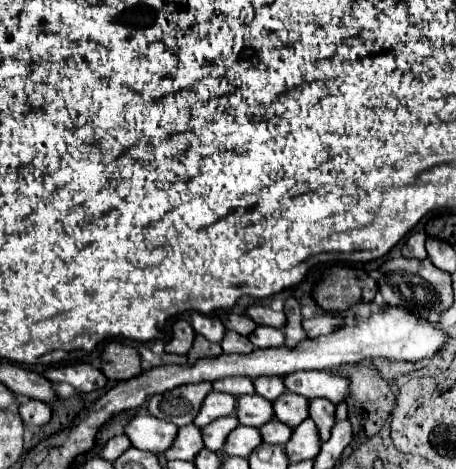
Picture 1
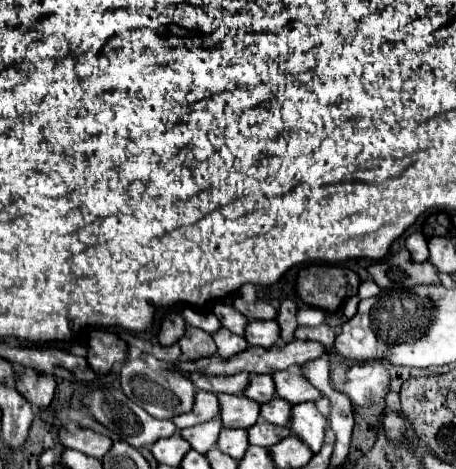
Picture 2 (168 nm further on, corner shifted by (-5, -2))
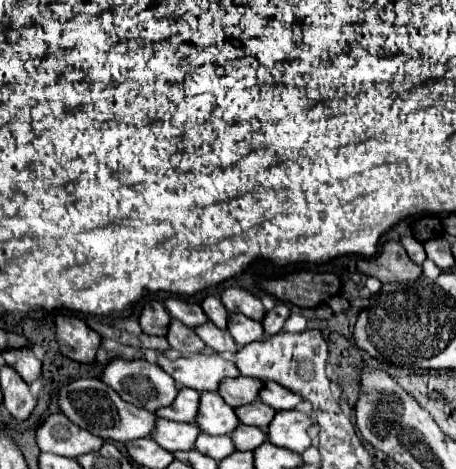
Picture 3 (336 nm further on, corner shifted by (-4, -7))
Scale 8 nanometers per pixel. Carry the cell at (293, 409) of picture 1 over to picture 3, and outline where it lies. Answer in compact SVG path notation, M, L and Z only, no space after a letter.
M256 400L256 402L248 404L248 406L236 408L236 414L238 414L242 424L250 424L250 426L258 426L258 428L268 428L268 424L272 422L272 416L276 412L272 408L268 408L268 404L264 404L262 400Z

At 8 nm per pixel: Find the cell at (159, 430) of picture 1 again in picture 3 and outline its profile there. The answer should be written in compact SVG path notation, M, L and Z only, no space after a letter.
M78 378L60 388L60 408L80 428L102 436L104 440L128 442L136 438L148 438L156 430L156 414L124 402L112 388L98 378Z

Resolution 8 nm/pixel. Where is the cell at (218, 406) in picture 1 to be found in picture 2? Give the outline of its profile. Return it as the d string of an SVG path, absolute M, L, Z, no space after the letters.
M197 391L195 401L193 401L193 409L189 413L173 417L173 423L179 429L185 429L185 427L193 427L197 423L205 423L209 419L215 419L217 415L219 415L217 397L209 391Z

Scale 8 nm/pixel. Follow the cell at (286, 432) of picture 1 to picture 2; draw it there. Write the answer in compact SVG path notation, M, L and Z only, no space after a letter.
M259 419L253 427L247 429L249 445L259 445L259 447L271 447L273 443L279 443L281 439L285 439L285 435L289 435L287 427L277 427L277 425L265 423L263 419Z

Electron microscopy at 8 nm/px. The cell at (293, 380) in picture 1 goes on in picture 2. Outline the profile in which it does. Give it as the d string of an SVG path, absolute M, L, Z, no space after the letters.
M277 371L273 375L273 383L275 383L275 391L281 399L289 401L291 405L297 403L305 403L305 401L317 401L321 397L321 393L309 385L309 381L299 373L299 371Z

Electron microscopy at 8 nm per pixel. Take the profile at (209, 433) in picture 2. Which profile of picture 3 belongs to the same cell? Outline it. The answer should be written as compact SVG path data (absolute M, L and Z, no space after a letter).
M158 418L154 440L168 452L180 452L180 450L188 452L194 448L198 434L200 428L196 428L196 424L180 424L180 422Z

